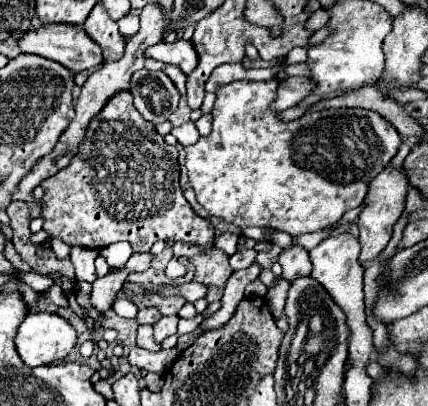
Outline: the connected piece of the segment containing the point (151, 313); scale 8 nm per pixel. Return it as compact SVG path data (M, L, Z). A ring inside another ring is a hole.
M149 307L149 309L141 309L141 311L137 313L135 321L137 321L137 325L153 325L153 323L155 323L159 317L161 317L159 309Z

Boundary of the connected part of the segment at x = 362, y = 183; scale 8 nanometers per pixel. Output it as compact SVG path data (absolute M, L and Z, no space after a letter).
M273 77L269 81L247 81L247 79L237 79L231 81L223 87L217 89L217 99L211 111L213 117L213 131L207 137L201 137L195 145L185 147L185 167L187 167L187 175L189 181L195 189L197 201L209 211L209 215L225 219L237 227L249 227L249 225L257 225L257 227L271 227L271 229L279 229L285 231L289 235L303 235L303 233L313 233L319 229L325 229L329 225L335 225L339 221L339 217L343 217L343 213L359 207L367 195L367 183L379 175L379 171L383 171L383 167L395 157L399 145L401 145L401 137L397 133L397 129L385 121L379 113L369 111L369 109L321 109L321 111L311 111L305 113L303 117L295 119L295 121L281 121L277 111L271 109L273 99L277 97L277 87L279 87L279 79Z

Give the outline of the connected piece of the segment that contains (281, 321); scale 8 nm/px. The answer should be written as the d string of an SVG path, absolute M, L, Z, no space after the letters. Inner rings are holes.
M279 279L279 283L267 293L265 301L269 305L269 311L271 315L275 317L275 323L279 325L279 329L283 331L283 335L287 333L289 329L289 323L287 323L287 317L285 317L285 299L287 299L287 291L289 291L289 283L285 283L283 279Z

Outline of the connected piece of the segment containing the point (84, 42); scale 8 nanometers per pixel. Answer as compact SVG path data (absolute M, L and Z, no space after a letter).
M51 25L51 27L41 27L37 31L27 31L19 41L19 49L21 53L33 53L33 55L41 55L51 61L57 61L63 67L67 67L73 75L85 69L95 69L105 63L101 47L93 39L89 39L83 27L71 27L71 25Z

